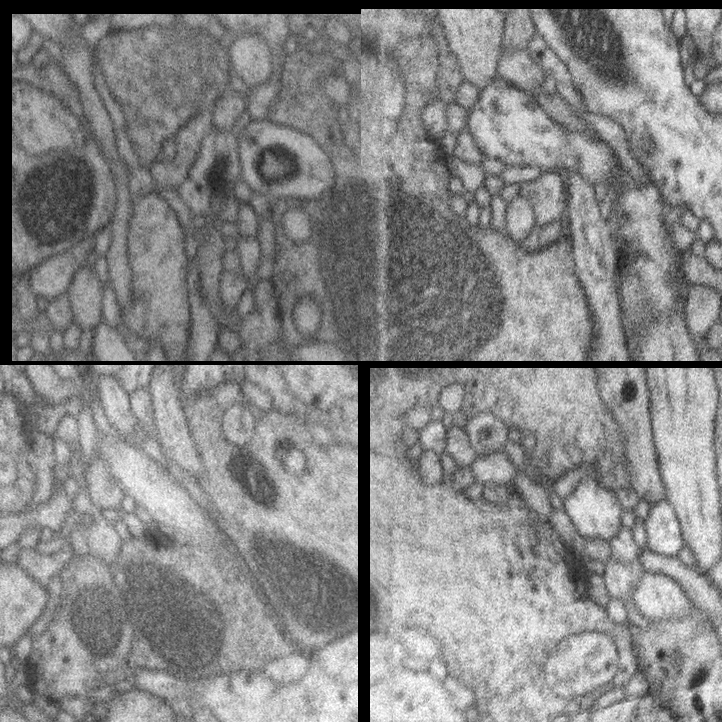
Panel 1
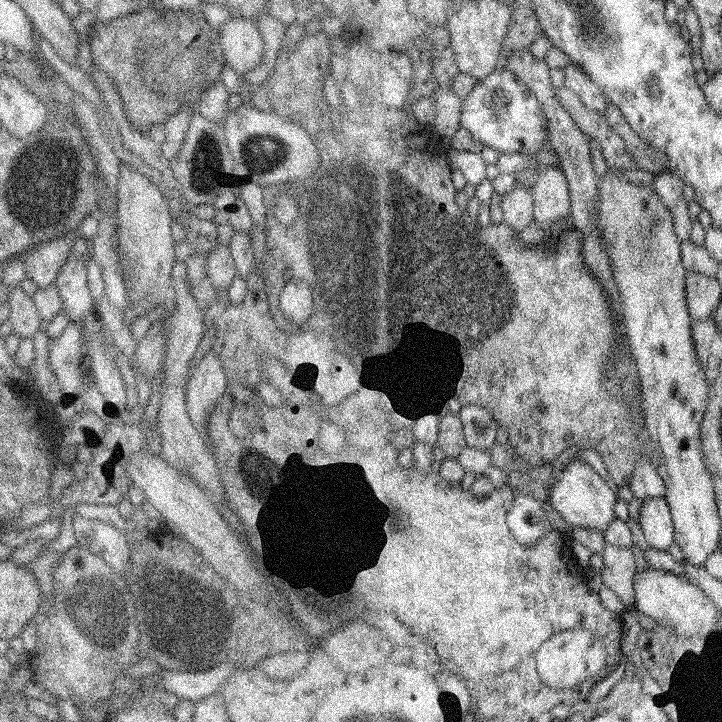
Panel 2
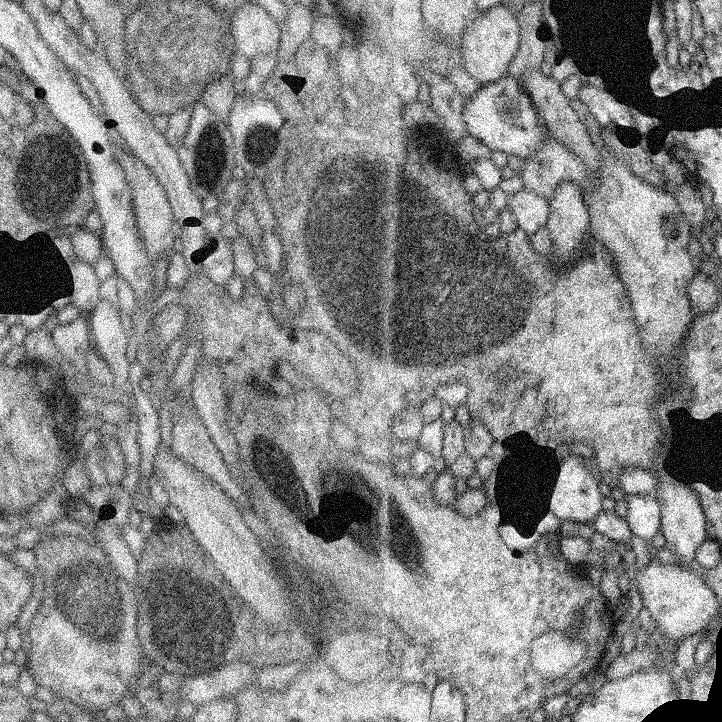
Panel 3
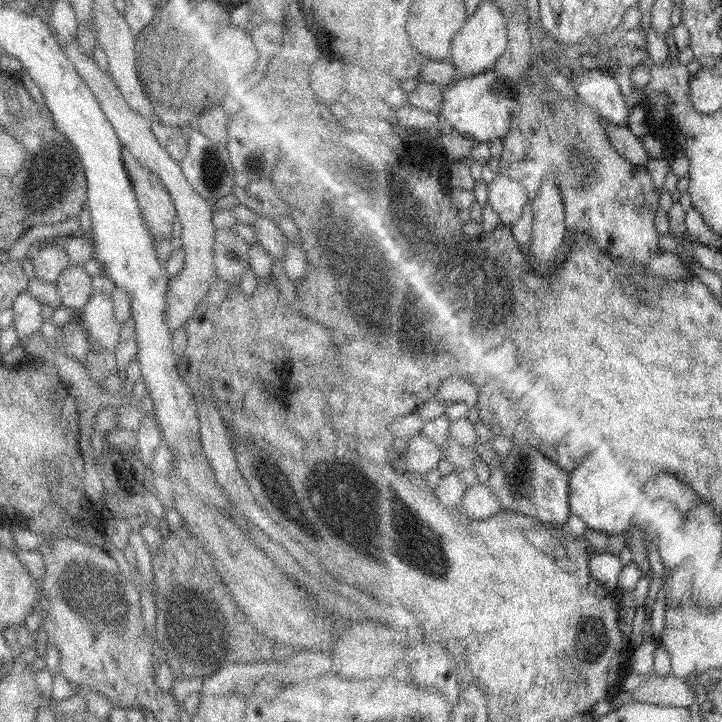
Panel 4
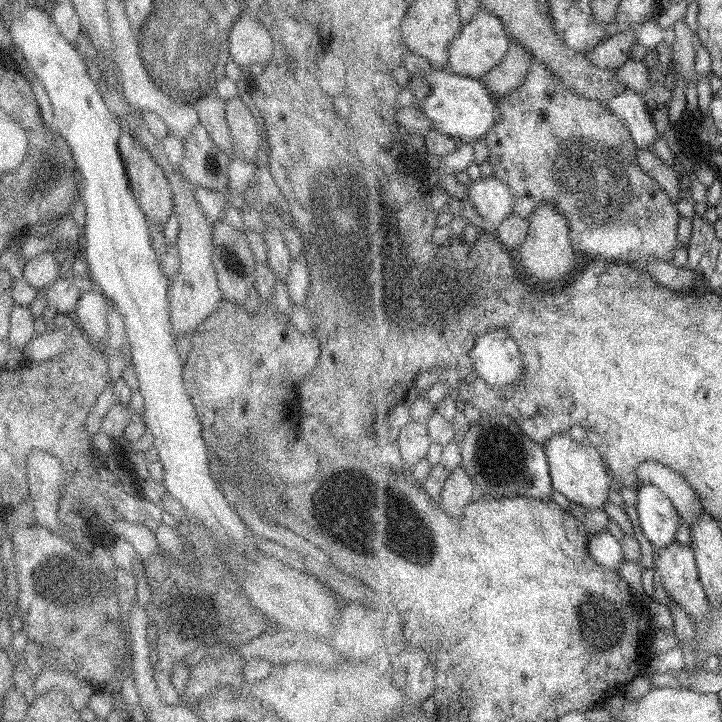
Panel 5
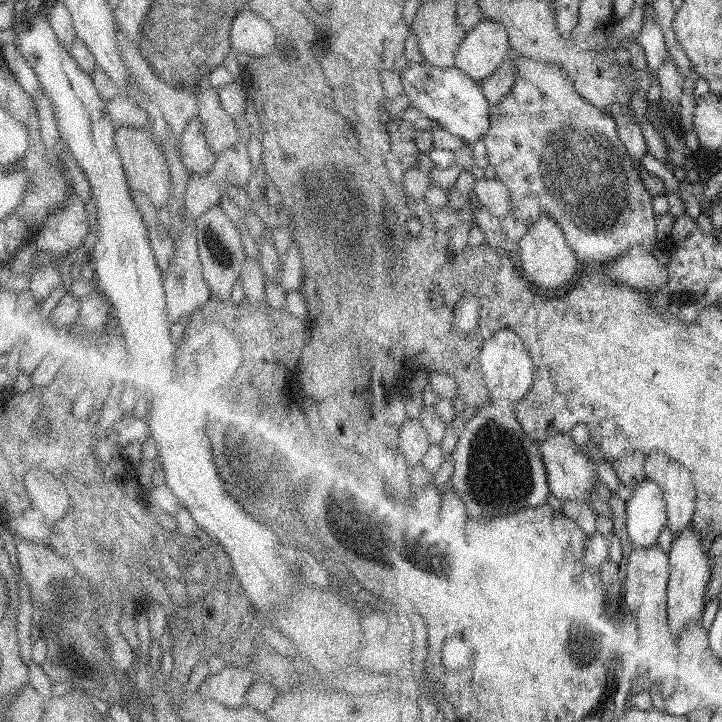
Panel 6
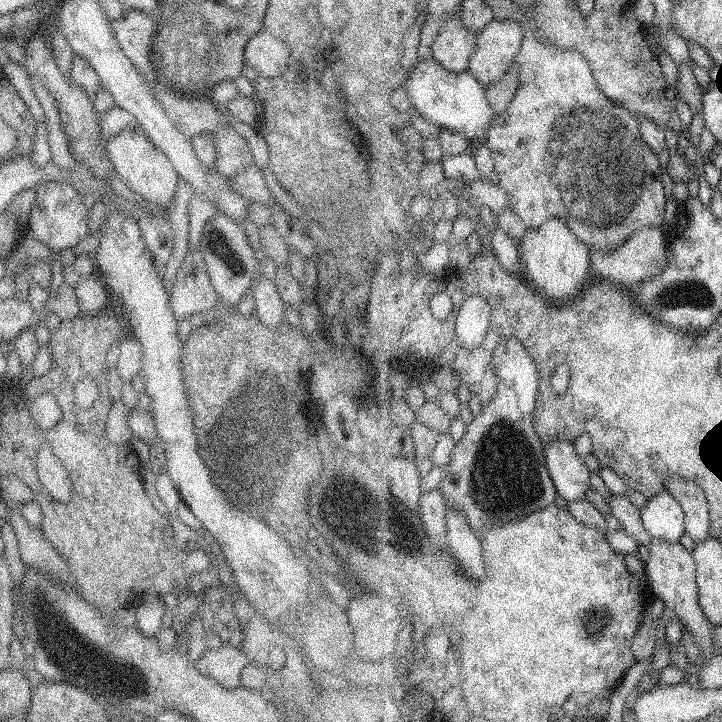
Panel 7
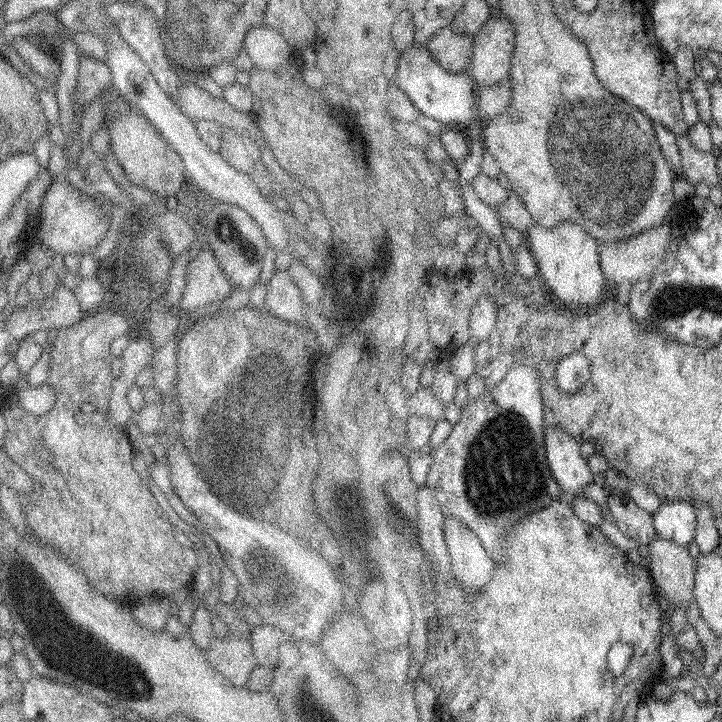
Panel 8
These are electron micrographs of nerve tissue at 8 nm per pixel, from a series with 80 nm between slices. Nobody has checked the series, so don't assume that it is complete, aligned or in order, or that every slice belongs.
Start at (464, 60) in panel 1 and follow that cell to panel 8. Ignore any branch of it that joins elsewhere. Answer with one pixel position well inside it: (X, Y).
(494, 47)

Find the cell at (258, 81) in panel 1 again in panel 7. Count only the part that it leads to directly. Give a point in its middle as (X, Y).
(268, 56)

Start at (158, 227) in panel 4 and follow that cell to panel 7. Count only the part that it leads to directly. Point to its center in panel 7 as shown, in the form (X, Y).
(142, 167)

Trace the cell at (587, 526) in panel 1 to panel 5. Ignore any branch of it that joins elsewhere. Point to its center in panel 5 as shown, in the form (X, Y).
(577, 469)

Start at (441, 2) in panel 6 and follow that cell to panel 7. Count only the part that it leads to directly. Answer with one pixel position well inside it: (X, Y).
(456, 46)

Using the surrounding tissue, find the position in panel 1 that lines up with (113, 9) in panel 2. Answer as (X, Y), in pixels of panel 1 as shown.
(125, 23)

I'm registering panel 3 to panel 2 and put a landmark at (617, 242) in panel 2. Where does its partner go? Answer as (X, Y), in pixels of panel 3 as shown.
(631, 251)

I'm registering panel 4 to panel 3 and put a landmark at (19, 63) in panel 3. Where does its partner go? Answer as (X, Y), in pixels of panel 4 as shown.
(31, 72)

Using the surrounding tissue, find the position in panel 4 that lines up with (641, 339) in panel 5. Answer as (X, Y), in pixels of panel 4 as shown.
(639, 333)

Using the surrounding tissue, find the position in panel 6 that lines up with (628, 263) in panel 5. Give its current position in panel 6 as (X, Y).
(615, 263)

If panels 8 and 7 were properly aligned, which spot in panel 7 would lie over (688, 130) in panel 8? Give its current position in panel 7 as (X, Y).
(683, 134)

